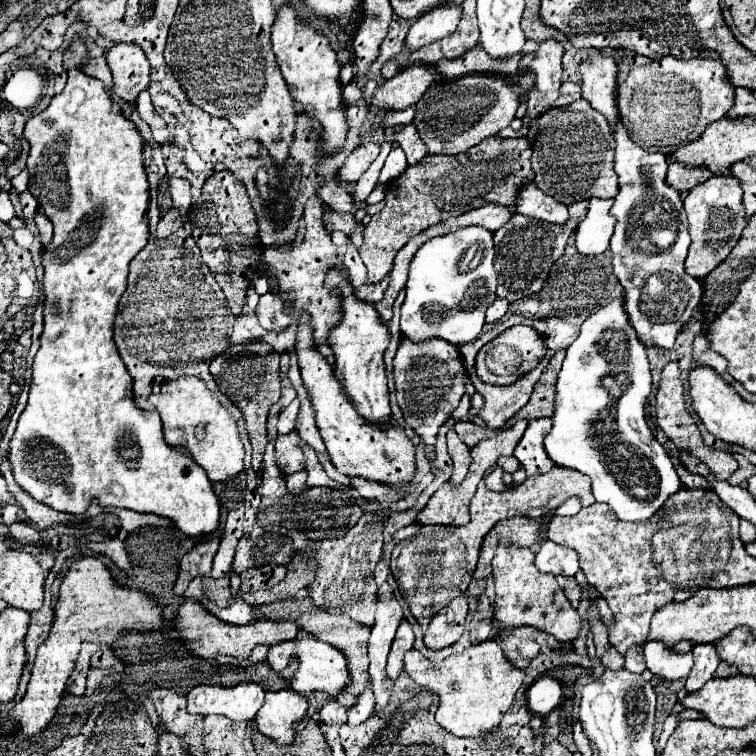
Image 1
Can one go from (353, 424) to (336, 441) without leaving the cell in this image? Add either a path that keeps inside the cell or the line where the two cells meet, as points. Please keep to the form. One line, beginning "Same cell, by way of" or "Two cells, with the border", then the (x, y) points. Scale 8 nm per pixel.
Same cell, by way of (341, 440)

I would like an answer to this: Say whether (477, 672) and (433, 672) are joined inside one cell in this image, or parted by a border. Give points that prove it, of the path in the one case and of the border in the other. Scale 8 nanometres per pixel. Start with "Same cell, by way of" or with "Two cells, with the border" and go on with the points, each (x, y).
Same cell, by way of (454, 674)

